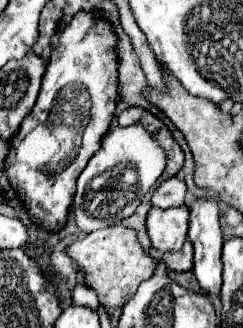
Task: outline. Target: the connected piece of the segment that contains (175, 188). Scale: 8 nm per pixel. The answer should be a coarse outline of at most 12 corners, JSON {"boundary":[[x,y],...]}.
{"boundary":[[180,178],[160,184],[152,196],[156,208],[184,204],[186,184]]}

